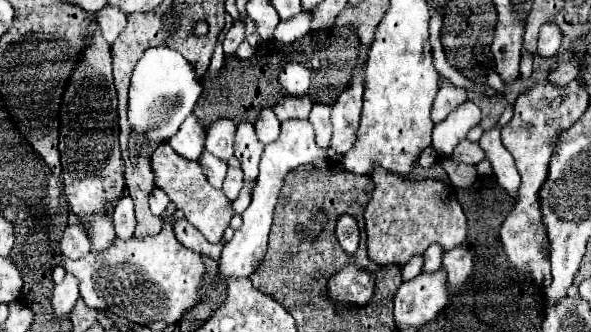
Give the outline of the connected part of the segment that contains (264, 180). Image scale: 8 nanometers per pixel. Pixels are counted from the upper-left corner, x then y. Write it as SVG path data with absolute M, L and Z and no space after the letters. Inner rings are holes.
M285 120L281 124L281 136L265 146L263 158L259 162L259 176L257 176L257 186L253 190L253 200L249 208L243 212L243 226L233 234L231 242L225 244L223 254L219 258L219 280L229 280L229 278L247 278L257 270L261 260L265 258L267 250L267 236L273 220L273 208L279 202L279 188L285 178L285 174L301 164L313 164L315 160L323 160L327 154L317 146L313 128L307 120Z

